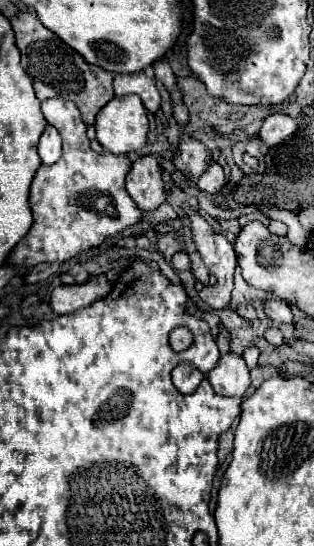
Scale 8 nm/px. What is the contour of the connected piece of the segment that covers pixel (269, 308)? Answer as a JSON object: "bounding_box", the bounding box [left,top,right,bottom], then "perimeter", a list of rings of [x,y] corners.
{"bounding_box":[265,299,297,327],"perimeter":[[[275,299],[273,301],[265,301],[265,313],[267,313],[269,319],[273,319],[277,323],[287,323],[291,327],[297,327],[295,325],[295,317],[291,313],[291,307],[287,303],[283,303],[283,301],[275,301]]]}

